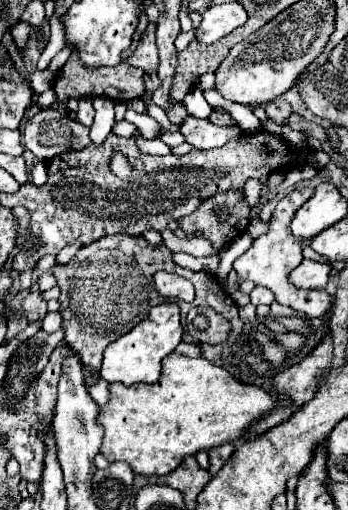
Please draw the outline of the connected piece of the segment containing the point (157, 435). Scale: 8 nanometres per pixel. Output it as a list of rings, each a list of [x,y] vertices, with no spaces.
[[[168,355],[162,363],[162,377],[158,383],[134,383],[130,387],[122,383],[110,385],[110,401],[100,411],[100,423],[104,425],[104,443],[100,453],[110,461],[126,461],[140,475],[168,475],[184,457],[196,455],[202,449],[214,449],[224,443],[240,443],[246,431],[258,419],[274,411],[274,399],[258,385],[242,383],[234,379],[224,367],[210,363],[204,357],[188,359],[182,355]]]

